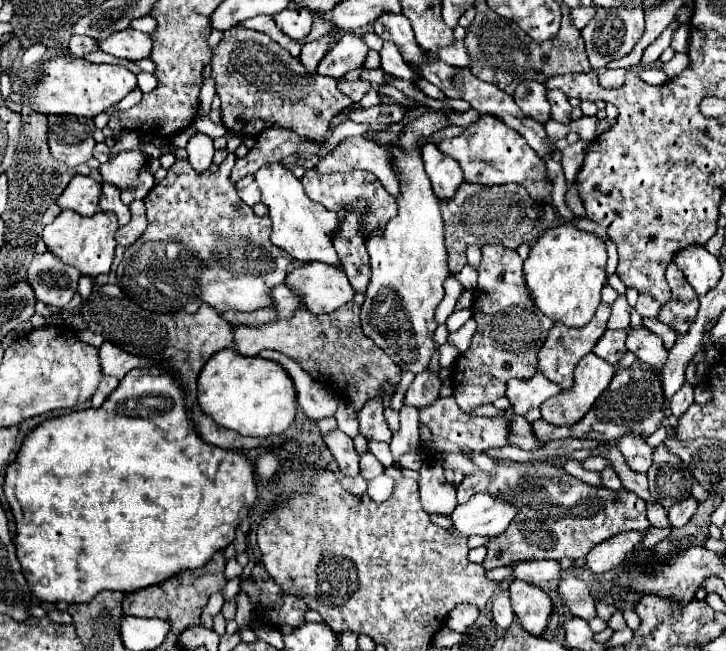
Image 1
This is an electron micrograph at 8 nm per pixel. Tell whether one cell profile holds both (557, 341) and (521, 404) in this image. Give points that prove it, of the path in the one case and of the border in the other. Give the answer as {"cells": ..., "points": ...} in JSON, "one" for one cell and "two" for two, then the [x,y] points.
{"cells":"two","points":[[537,372],[542,372],[544,375],[546,375],[548,379],[550,379],[551,382],[557,383],[563,390]]}

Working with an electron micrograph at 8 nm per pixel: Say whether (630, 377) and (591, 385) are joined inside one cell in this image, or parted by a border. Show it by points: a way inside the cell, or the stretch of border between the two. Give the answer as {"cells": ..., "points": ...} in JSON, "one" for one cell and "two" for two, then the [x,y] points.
{"cells":"two","points":[[568,426],[582,420],[582,417],[590,411],[592,405],[608,388],[617,371]]}

